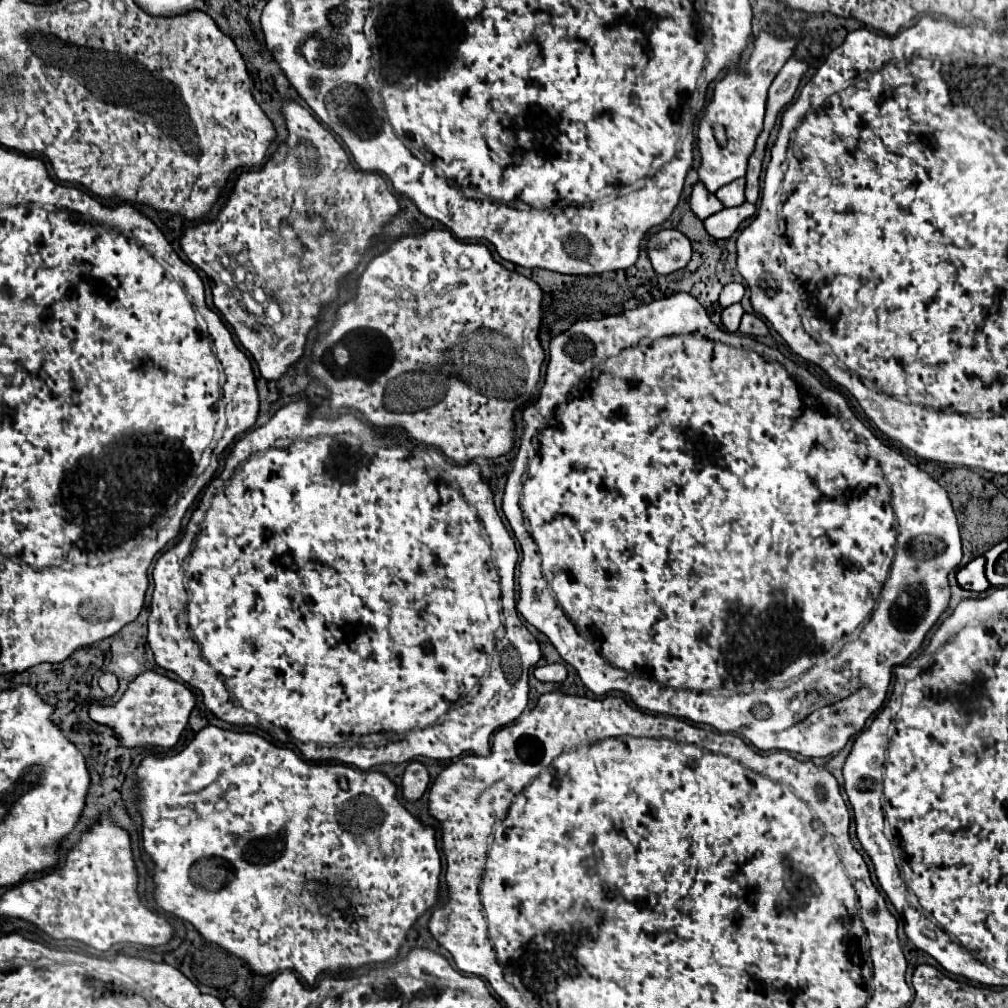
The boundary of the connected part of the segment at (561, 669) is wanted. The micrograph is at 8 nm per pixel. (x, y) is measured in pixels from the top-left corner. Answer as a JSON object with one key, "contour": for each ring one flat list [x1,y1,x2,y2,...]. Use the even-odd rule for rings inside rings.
{"contour":[[551,663,551,665,543,665,543,667,535,667,533,675,539,681,553,681,553,683,561,683,567,677,567,669,561,663]]}

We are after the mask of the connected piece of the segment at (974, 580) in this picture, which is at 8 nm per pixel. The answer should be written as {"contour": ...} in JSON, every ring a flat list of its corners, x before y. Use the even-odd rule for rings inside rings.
{"contour":[[977,557,971,563,967,563,965,567,961,567,957,571,957,583,961,589,967,589,967,591,975,591,975,593,987,591,989,581,985,577,985,559]]}

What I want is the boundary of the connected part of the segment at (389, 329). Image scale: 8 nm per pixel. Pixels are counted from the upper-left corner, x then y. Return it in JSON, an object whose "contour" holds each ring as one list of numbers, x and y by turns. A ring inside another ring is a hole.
{"contour":[[429,231,419,237,411,237,411,235,401,237,389,247,389,251,375,257,367,265,365,273,357,281,357,297,353,301,349,301,347,305,339,307,335,325,331,327,331,331,327,335,319,337,319,341,313,347,313,363,309,367,309,375,323,381,325,387,331,391,331,407,335,411,355,409,355,411,361,411,365,415,365,419,377,427,399,427,399,429,407,431,413,439,417,439,425,445,437,447,439,451,443,451,449,459,453,459,459,465,467,465,471,461,485,459,485,457,487,459,501,457,507,451,511,451,511,447,513,447,513,411,517,407,525,405,533,397,535,387,539,383,541,365,545,359,544,350,541,349,541,343,537,337,541,317,543,317,541,295,543,295,541,289,531,279,495,263,495,259,491,257,491,253,485,245,463,243,463,241,455,239,449,231],[337,345,341,345,349,351,349,363,345,367,337,367,331,359,331,353],[423,373,425,373,425,391,427,391,427,387,429,387,429,391,443,391,443,397,423,397]]}

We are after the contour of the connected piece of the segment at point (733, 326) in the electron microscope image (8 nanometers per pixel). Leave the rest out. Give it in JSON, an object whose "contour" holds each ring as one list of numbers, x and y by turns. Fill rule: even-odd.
{"contour":[[735,303,735,305,727,307,727,309,723,309,723,313,721,313,721,321,723,321,727,331,737,331,739,323,741,323,741,317,743,317,741,303]]}

